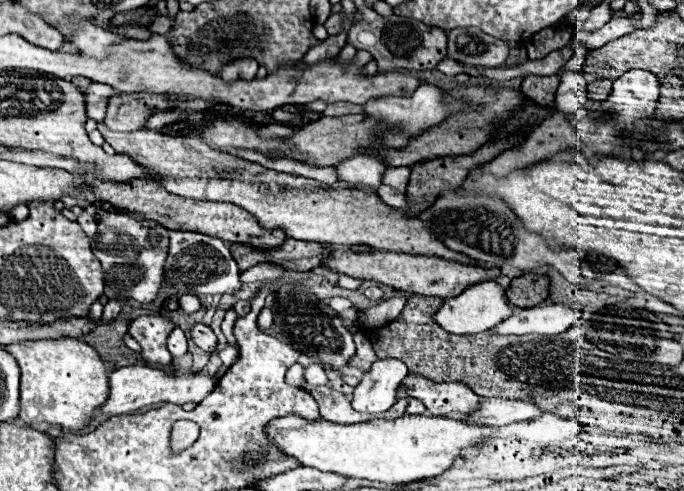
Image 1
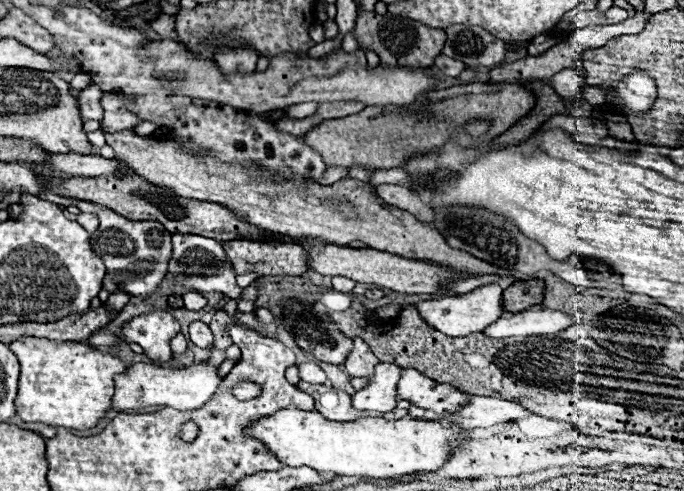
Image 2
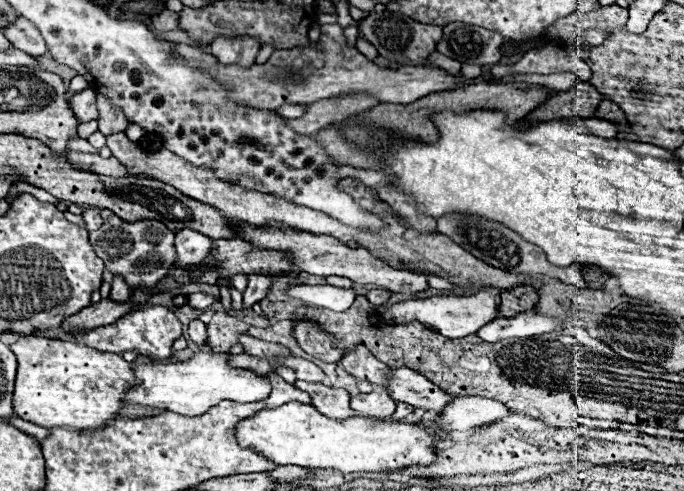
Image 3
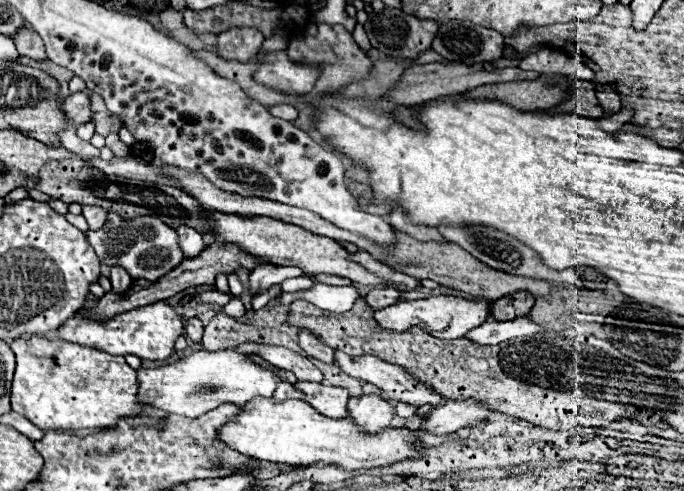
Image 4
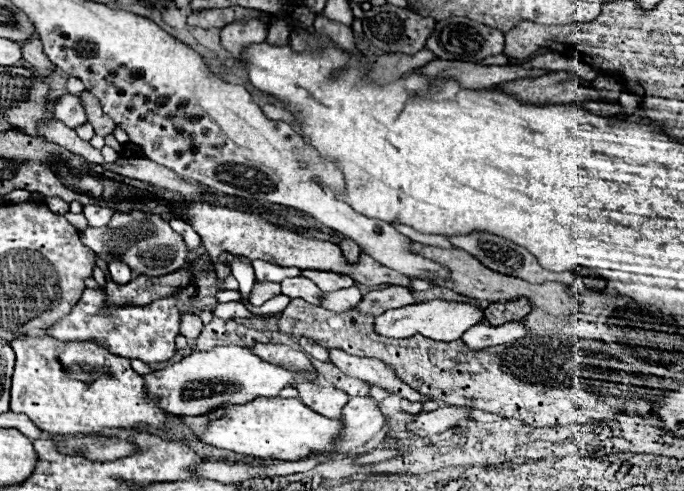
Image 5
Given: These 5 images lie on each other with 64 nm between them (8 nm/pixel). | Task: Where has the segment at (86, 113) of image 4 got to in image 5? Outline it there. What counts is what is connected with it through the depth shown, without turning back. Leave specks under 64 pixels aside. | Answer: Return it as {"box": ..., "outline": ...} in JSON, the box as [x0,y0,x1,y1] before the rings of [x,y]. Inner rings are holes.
{"box":[54,94,86,128],"outline":[[[64,94],[60,96],[56,102],[54,102],[54,118],[64,122],[66,126],[70,128],[76,128],[76,126],[82,126],[86,122],[86,110],[84,110],[84,104],[80,100],[80,96],[76,94]]]}

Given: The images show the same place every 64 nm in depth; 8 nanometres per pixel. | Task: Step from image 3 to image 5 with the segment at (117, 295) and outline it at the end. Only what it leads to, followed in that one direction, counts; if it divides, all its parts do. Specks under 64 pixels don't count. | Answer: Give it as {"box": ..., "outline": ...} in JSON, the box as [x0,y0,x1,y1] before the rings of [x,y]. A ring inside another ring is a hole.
{"box":[108,262,132,284],"outline":[[[110,262],[108,270],[110,270],[110,276],[116,284],[128,284],[132,280],[130,268],[126,268],[126,264],[122,264],[122,262]]]}

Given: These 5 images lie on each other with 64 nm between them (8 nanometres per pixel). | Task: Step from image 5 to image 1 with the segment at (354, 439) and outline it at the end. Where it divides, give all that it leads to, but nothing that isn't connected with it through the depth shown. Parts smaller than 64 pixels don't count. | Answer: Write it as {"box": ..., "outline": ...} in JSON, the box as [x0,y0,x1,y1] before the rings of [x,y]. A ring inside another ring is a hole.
{"box":[352,358,408,412],"outline":[[[398,358],[376,360],[354,388],[352,408],[358,412],[386,412],[396,402],[396,388],[408,376],[406,364]]]}

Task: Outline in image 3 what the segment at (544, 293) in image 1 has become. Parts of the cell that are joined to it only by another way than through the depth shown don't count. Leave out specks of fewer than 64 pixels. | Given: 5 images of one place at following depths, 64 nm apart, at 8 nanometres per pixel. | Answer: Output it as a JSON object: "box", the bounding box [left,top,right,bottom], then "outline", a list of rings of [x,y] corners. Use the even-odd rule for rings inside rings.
{"box":[500,286,540,318],"outline":[[[520,286],[520,288],[512,288],[510,292],[502,292],[500,298],[502,298],[500,316],[502,318],[512,318],[520,312],[532,310],[536,306],[540,294],[534,286]]]}

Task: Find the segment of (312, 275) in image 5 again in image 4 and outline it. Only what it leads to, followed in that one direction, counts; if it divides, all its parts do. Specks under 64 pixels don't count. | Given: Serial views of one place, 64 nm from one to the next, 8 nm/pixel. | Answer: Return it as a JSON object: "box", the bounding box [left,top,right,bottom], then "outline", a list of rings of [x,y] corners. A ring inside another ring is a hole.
{"box":[316,274,352,286],"outline":[[[318,274],[316,280],[322,284],[328,284],[328,286],[350,286],[352,284],[350,280],[342,278],[342,276],[330,276],[330,274]]]}

